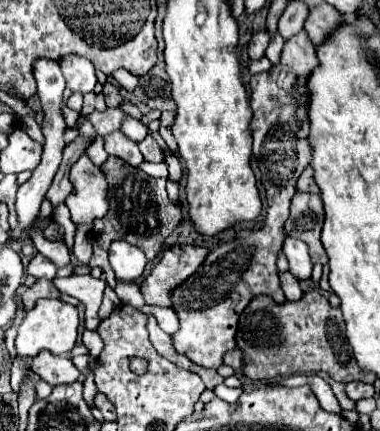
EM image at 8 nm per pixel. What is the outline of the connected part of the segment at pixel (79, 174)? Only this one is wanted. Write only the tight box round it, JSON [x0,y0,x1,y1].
[66,154,108,264]

